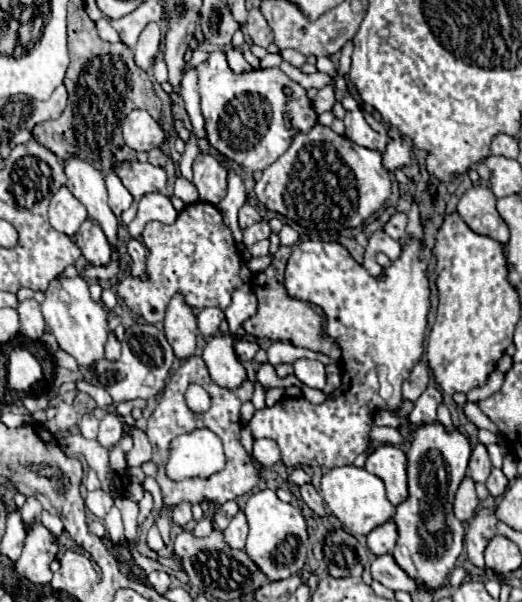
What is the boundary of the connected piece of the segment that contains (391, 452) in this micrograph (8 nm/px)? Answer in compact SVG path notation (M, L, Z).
M383 445L373 451L365 463L365 469L377 475L387 487L387 499L393 507L409 497L407 491L407 455L399 447Z

